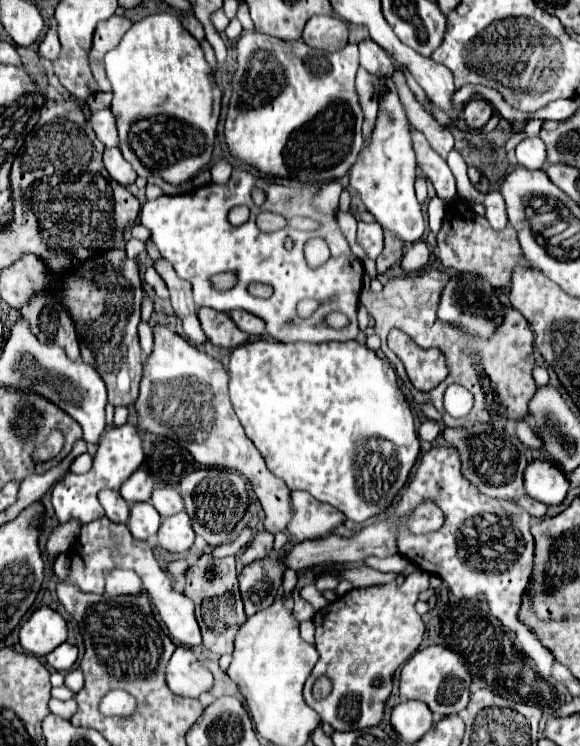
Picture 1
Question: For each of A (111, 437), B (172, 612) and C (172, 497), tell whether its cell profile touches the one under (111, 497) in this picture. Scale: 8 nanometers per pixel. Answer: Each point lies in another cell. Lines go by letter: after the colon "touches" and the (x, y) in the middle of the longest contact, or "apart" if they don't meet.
A: touches (98, 498)
B: touches (113, 521)
C: apart

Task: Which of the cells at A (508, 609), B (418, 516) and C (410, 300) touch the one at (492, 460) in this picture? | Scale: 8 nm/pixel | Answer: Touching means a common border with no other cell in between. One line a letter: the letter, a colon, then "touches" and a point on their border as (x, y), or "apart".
A: touches (481, 491)
B: apart
C: touches (466, 427)

